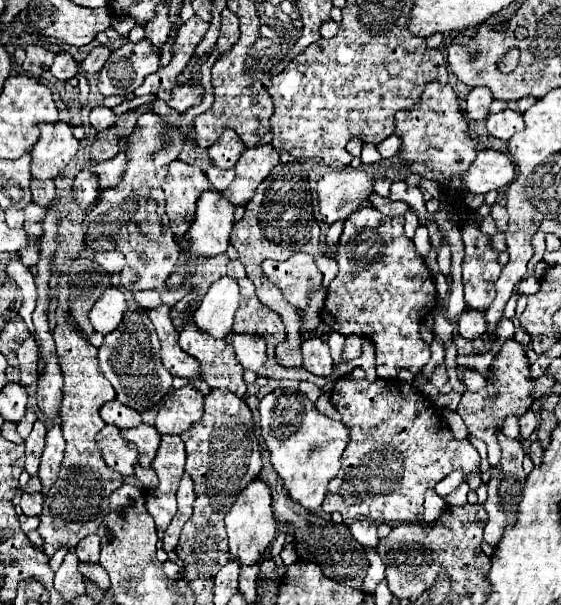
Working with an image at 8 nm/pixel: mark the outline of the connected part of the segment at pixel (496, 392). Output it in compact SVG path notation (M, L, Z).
M508 340L504 342L504 346L500 348L500 352L496 354L494 362L498 366L490 366L488 378L496 378L490 380L482 390L478 392L466 392L456 408L456 412L462 416L464 424L468 426L470 436L480 438L486 442L488 446L488 462L490 466L498 466L500 464L500 446L496 442L496 428L508 418L508 416L518 416L518 414L526 414L532 406L532 398L530 398L530 390L534 388L534 382L530 380L530 370L528 370L528 358L524 354L524 348L516 342L516 340Z

